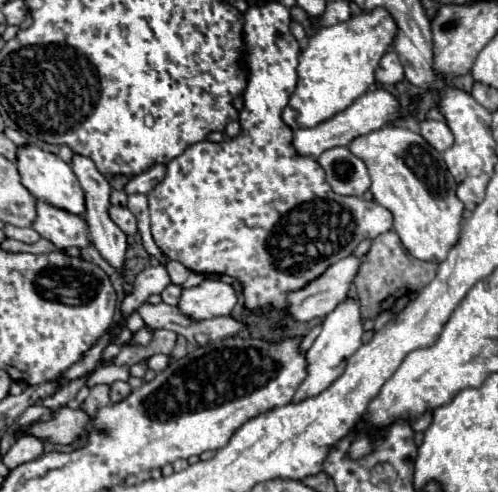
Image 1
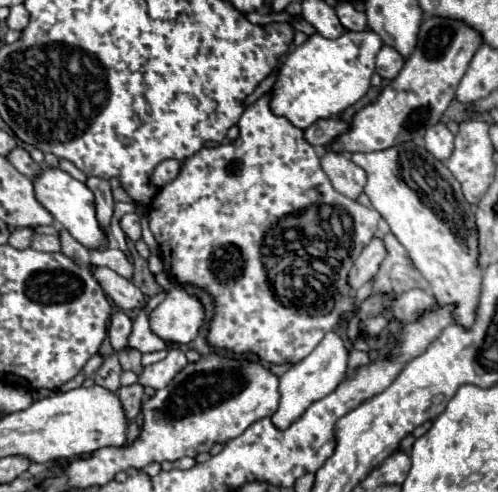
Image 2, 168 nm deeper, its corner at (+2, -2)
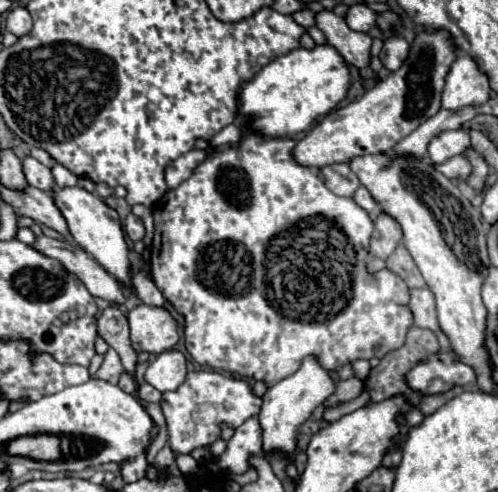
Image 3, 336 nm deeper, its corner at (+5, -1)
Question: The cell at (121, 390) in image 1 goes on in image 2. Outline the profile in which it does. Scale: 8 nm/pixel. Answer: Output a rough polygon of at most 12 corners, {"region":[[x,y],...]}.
{"region":[[122,386],[118,398],[128,422],[140,422],[144,388]]}

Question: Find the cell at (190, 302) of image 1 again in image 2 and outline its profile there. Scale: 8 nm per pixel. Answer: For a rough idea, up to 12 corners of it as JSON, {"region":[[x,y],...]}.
{"region":[[168,272],[166,300],[148,316],[152,332],[190,344],[204,324],[202,302]]}

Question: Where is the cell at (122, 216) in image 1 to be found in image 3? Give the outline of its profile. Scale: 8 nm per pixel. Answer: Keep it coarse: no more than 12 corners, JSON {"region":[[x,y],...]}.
{"region":[[133,213],[125,219],[125,231],[133,241],[145,235],[143,221]]}

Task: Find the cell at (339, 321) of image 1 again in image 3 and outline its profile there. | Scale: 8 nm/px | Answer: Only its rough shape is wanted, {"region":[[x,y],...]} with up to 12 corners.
{"region":[[315,357],[263,395],[263,451],[291,455],[335,391]]}

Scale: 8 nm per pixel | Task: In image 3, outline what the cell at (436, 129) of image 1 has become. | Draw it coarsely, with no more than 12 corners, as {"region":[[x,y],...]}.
{"region":[[459,127],[429,143],[429,159],[445,163],[469,149],[469,129]]}

